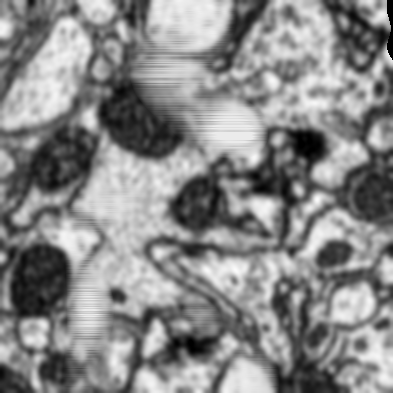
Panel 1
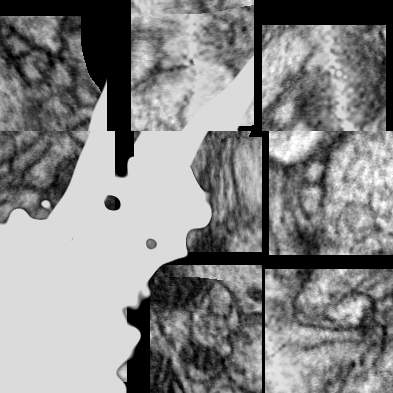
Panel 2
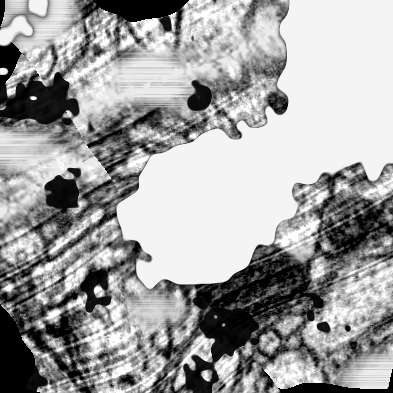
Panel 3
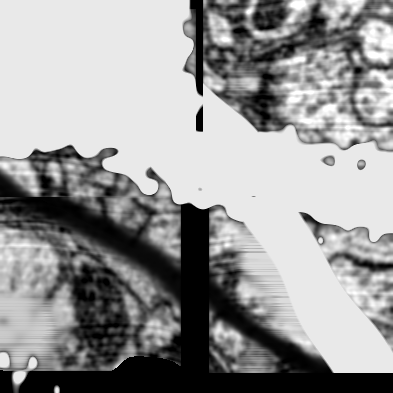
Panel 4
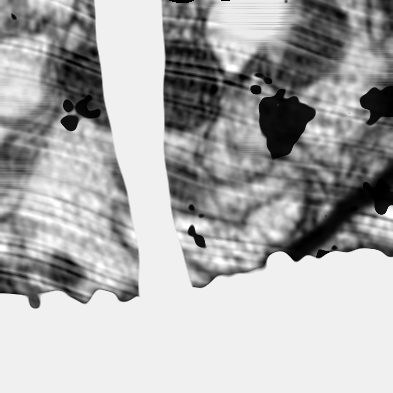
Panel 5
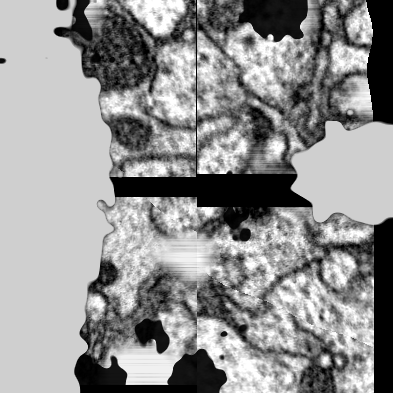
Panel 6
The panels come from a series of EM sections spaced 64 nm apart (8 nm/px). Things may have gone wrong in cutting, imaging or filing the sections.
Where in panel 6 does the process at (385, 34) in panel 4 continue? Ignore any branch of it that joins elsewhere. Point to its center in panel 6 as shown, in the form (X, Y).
(338, 266)

